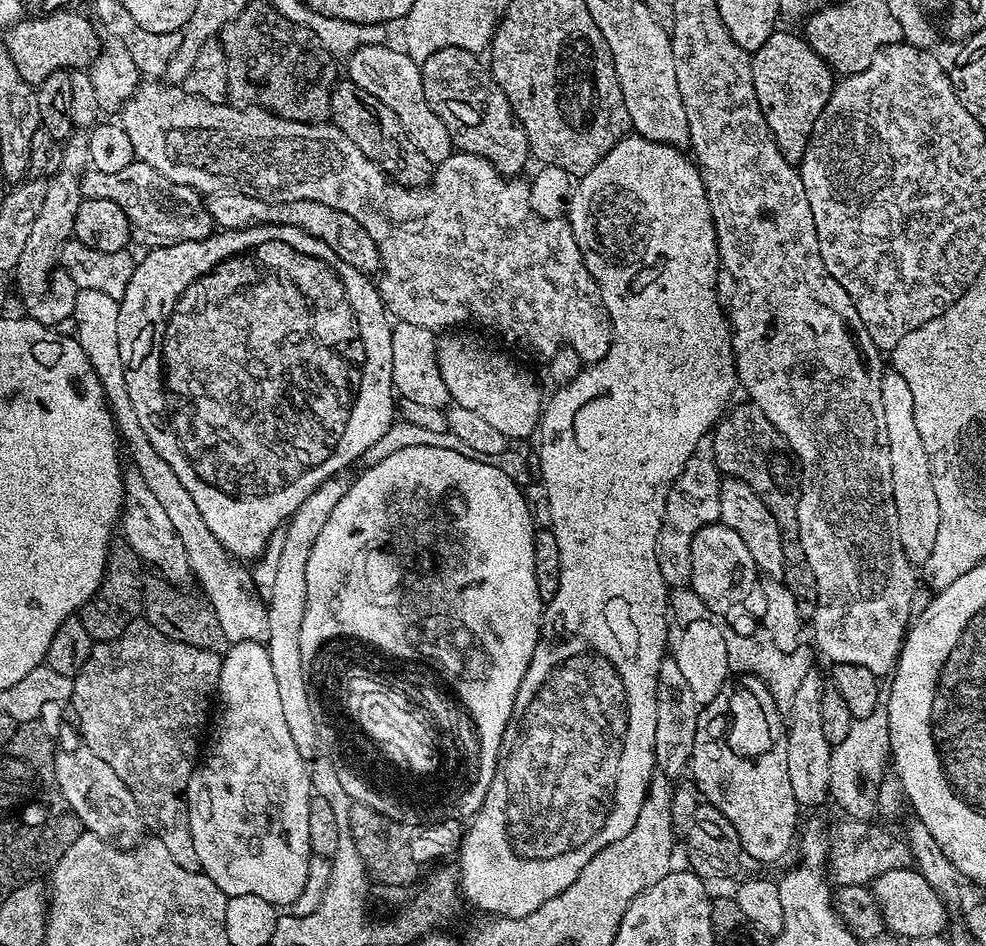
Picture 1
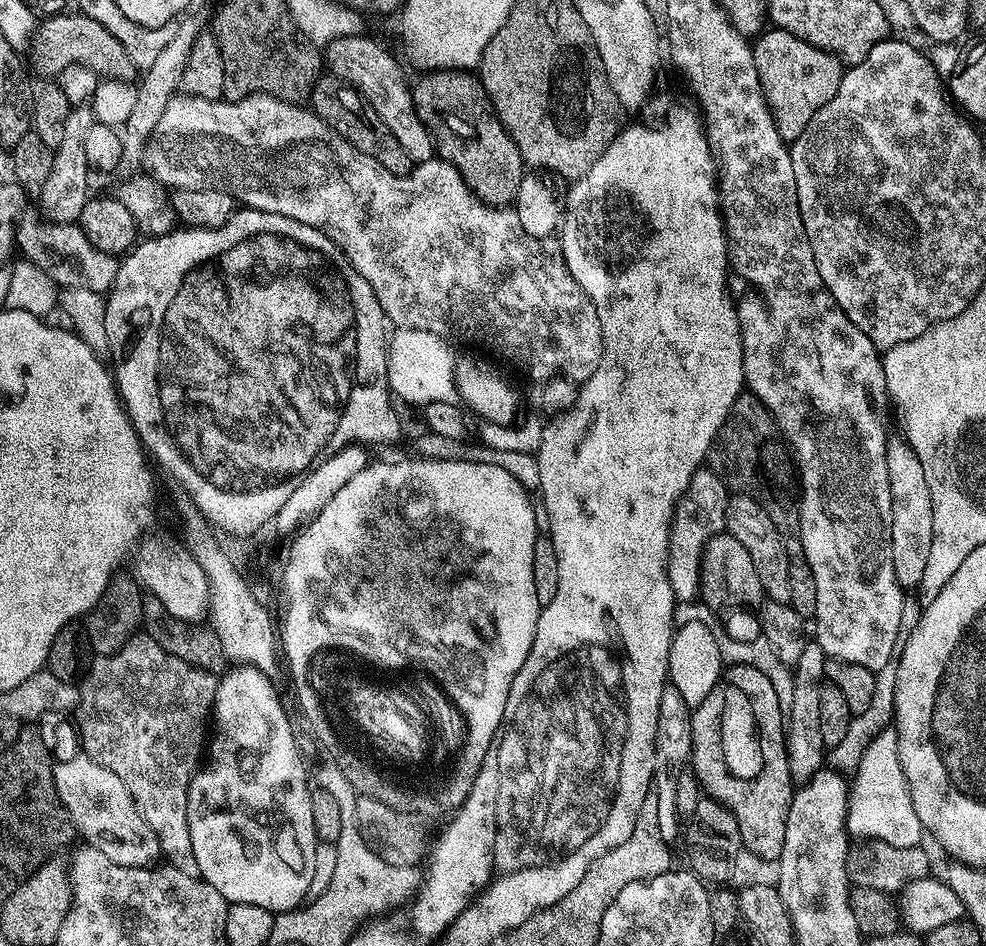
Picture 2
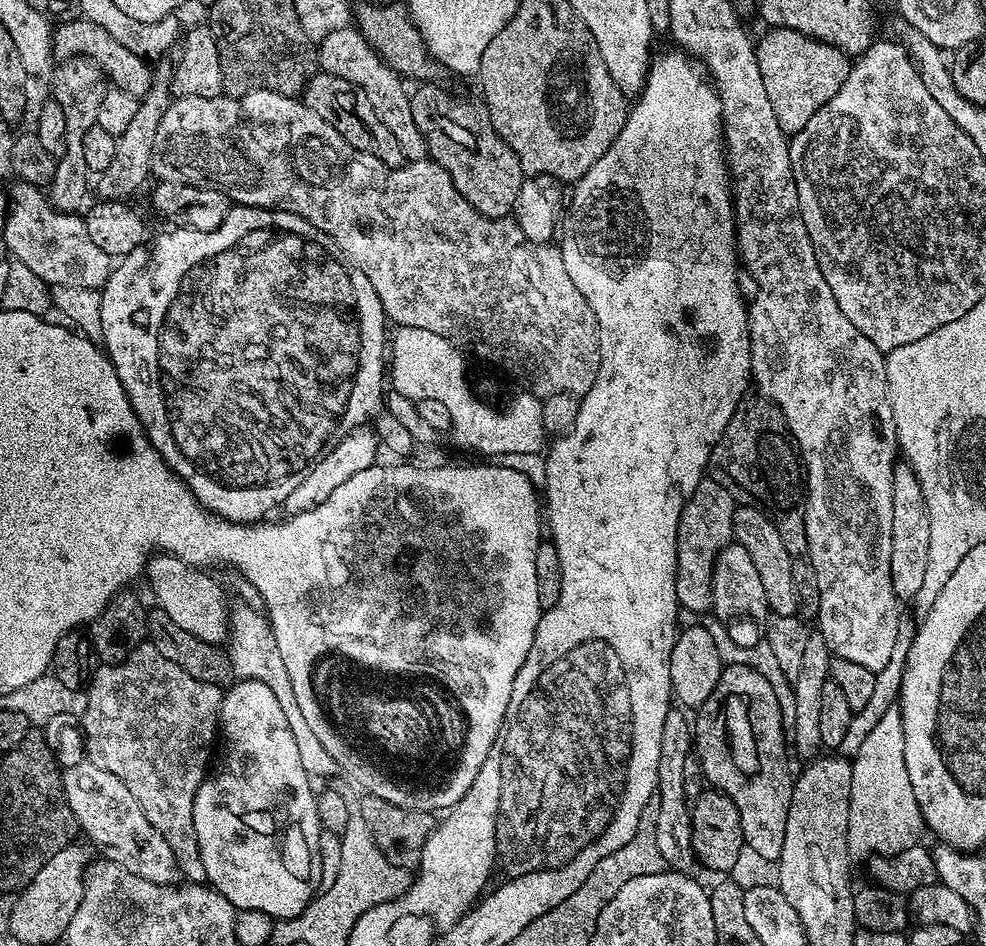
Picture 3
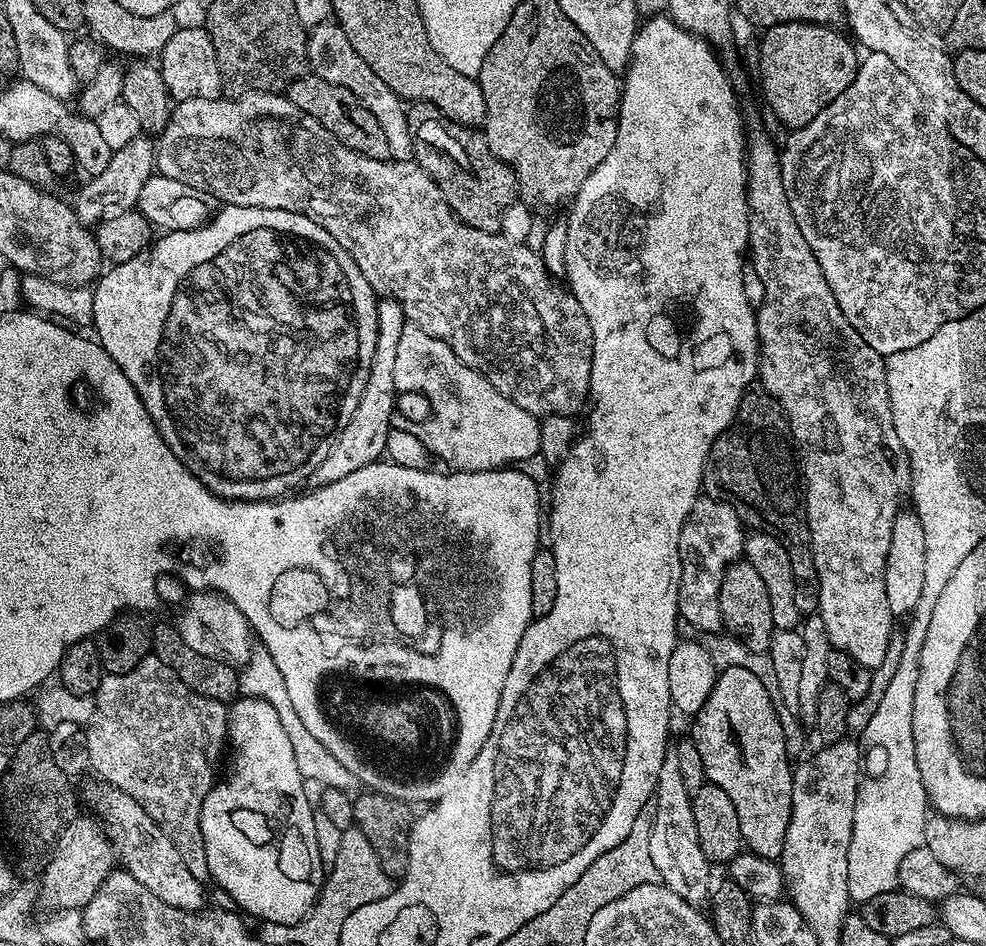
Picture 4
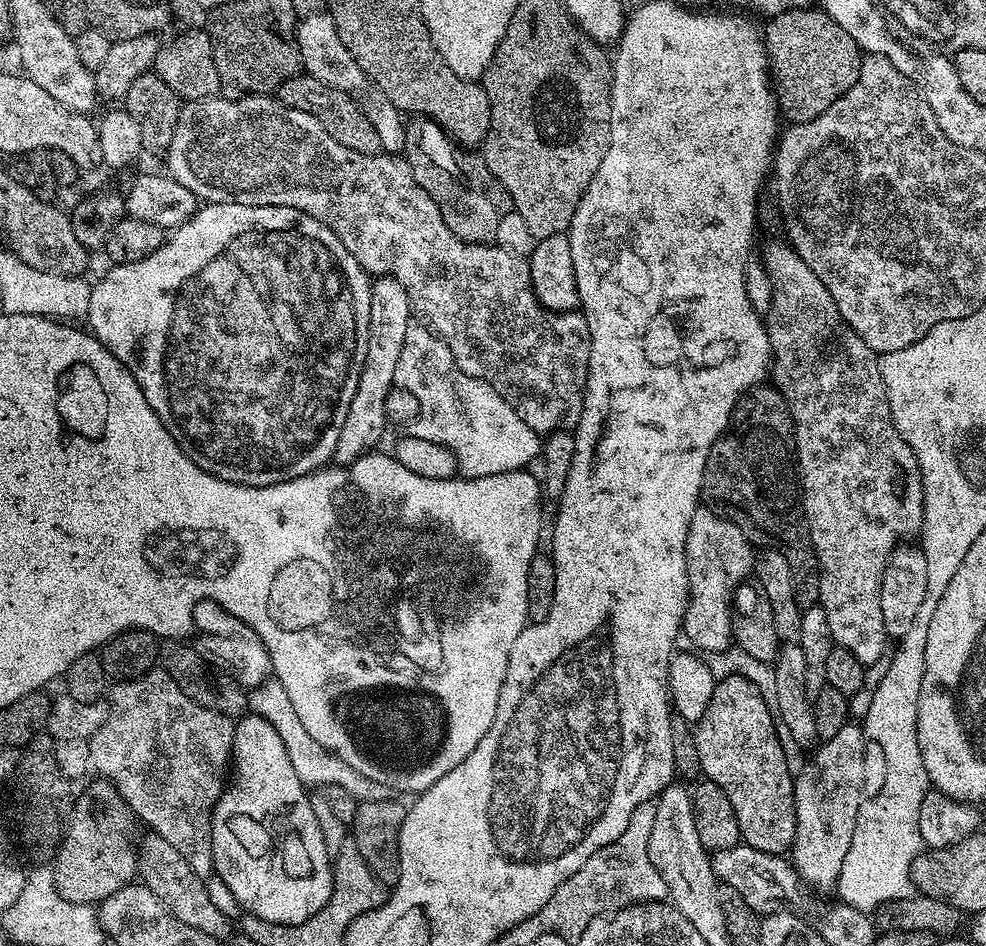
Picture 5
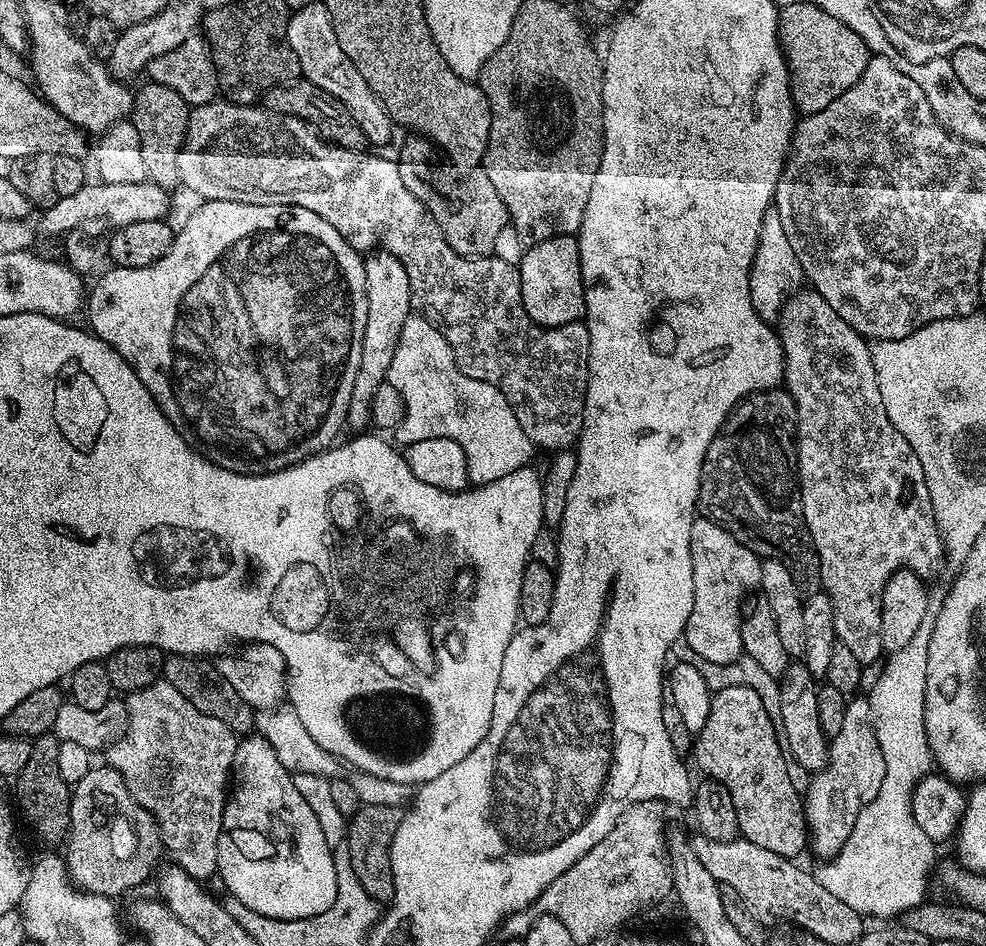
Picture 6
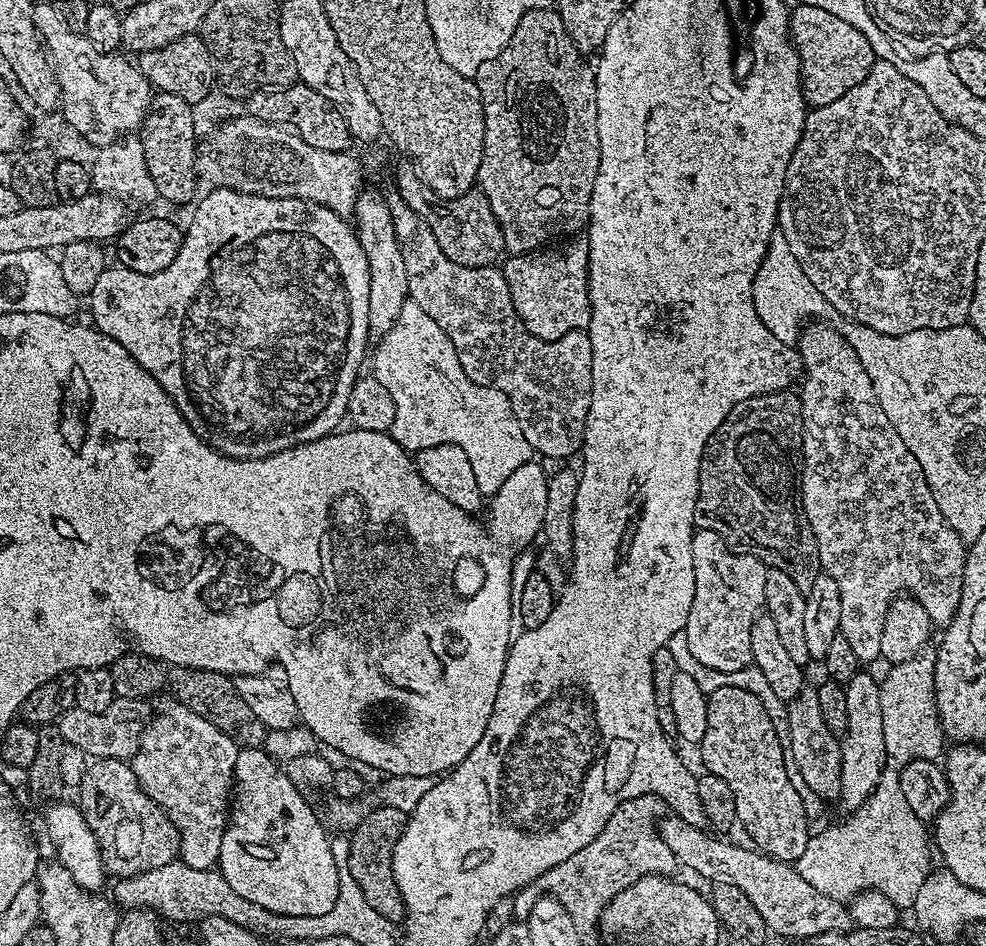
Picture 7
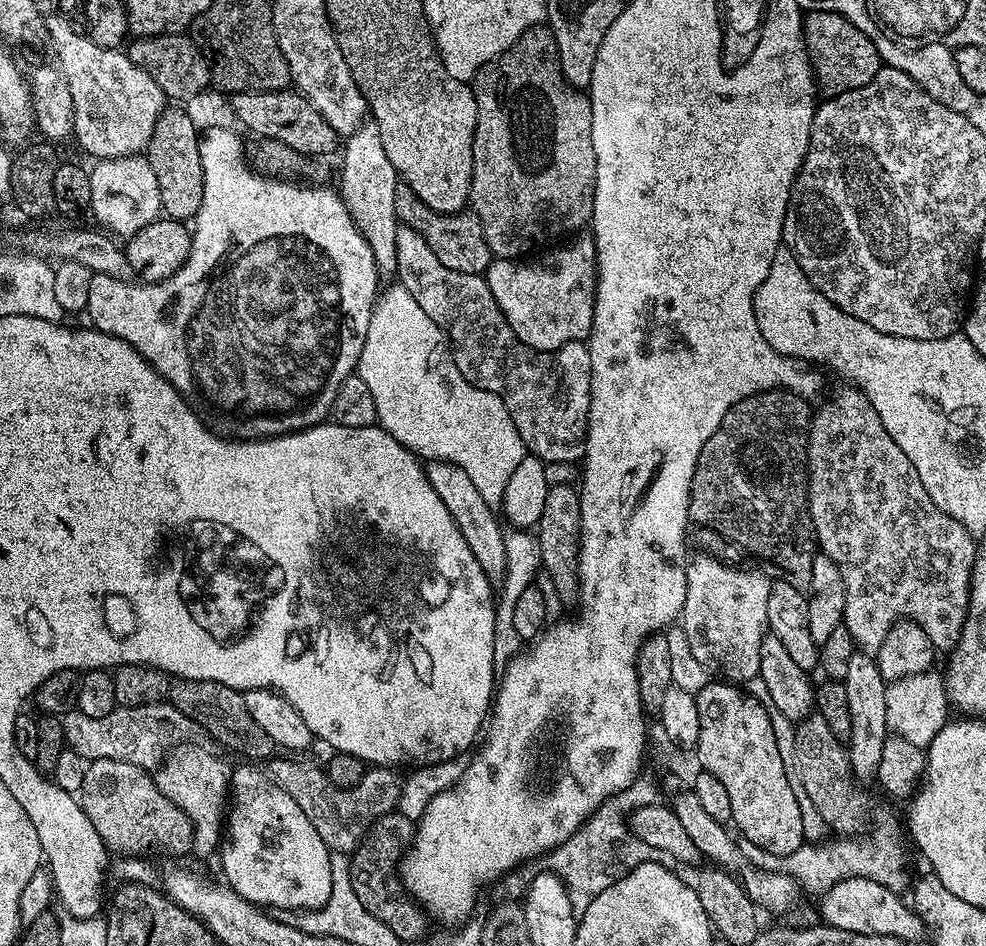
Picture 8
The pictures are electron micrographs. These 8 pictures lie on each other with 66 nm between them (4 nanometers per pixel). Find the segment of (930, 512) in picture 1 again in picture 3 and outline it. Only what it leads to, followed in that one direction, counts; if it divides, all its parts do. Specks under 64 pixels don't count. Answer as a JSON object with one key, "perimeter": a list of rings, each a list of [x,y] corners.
{"perimeter":[[[907,462],[894,466],[894,522],[890,538],[890,578],[894,594],[904,602],[911,601],[922,586],[926,575],[926,562],[930,558],[930,518],[924,501],[924,491],[916,472]]]}

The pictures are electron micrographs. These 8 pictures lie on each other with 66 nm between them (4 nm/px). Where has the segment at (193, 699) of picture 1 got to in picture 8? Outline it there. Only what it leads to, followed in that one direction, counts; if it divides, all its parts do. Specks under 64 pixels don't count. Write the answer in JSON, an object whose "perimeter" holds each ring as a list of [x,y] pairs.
{"perimeter":[[[185,742],[155,769],[154,779],[158,790],[190,818],[194,826],[192,852],[200,856],[217,855],[226,832],[226,805],[230,800],[230,764],[220,756],[215,756],[208,748],[200,744]]]}

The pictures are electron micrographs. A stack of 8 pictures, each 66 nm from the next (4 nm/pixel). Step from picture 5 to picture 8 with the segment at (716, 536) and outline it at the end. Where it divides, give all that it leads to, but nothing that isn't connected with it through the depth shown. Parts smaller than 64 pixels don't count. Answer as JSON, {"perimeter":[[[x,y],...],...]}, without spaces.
{"perimeter":[[[693,555],[686,567],[686,602],[682,613],[683,637],[688,640],[695,658],[709,673],[718,675],[728,682],[747,682],[760,675],[762,662],[762,638],[766,634],[766,602],[770,599],[773,581],[767,580],[760,572],[752,568],[736,568],[735,563],[715,560],[712,556]]]}

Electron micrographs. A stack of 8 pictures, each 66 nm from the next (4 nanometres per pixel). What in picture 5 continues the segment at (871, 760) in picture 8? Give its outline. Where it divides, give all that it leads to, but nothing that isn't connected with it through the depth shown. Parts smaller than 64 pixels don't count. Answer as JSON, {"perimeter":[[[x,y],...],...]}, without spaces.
{"perimeter":[[[850,722],[842,726],[834,738],[823,741],[815,749],[816,757],[801,772],[795,773],[792,789],[796,833],[790,849],[790,863],[809,889],[821,888],[831,893],[838,882],[838,874],[842,874],[842,862],[846,862],[850,842],[854,842],[858,810],[866,796],[864,779],[868,776],[868,756],[864,753],[864,744],[863,727]]]}

